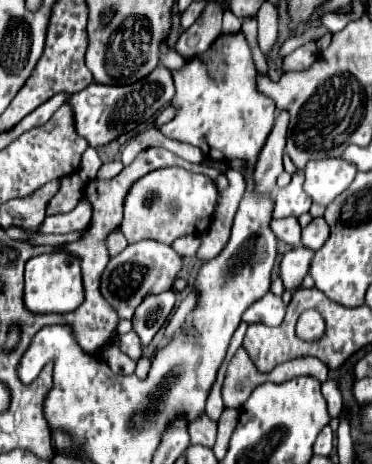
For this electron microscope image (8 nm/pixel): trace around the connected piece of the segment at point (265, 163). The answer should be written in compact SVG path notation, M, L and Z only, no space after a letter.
M280 111L276 117L276 125L258 157L254 181L258 185L258 191L270 191L276 187L276 177L284 171L282 167L282 155L286 145L286 129L288 129L290 115L286 111Z

